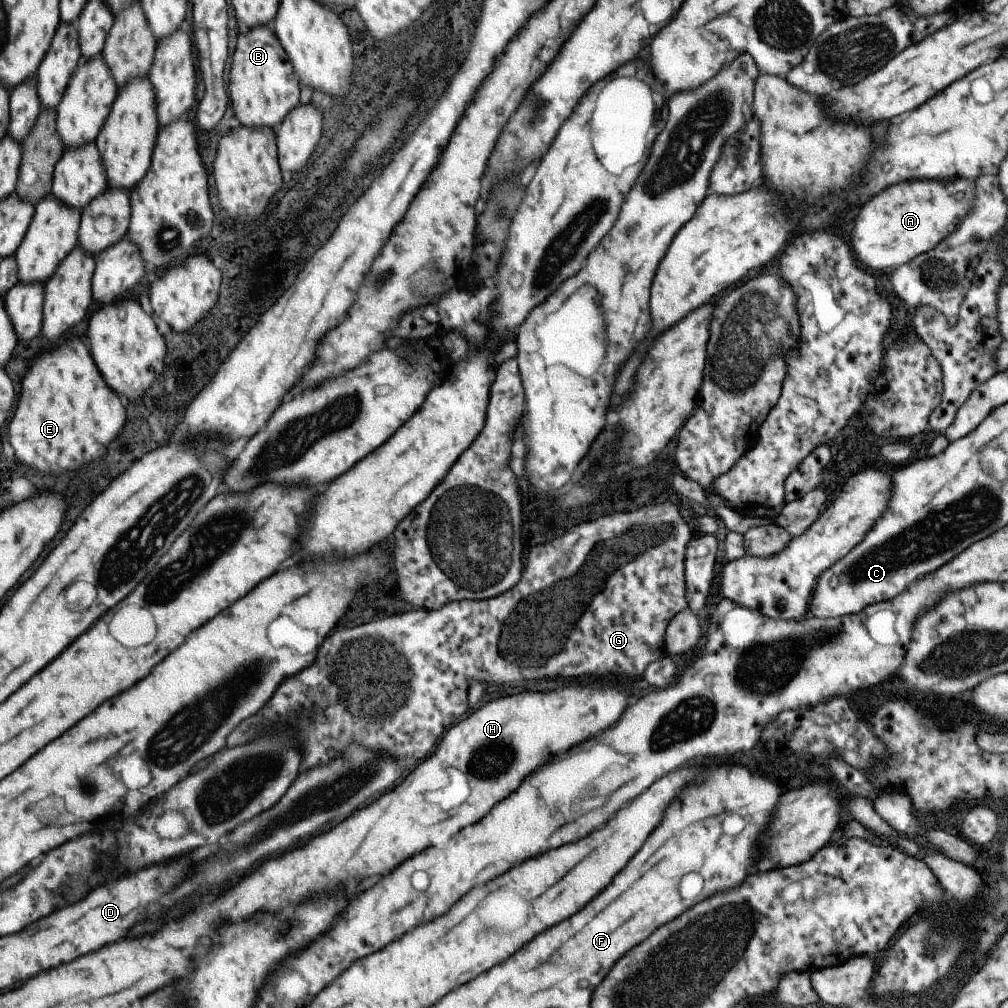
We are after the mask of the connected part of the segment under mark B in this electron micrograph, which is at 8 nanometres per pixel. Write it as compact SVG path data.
M259 24L236 38L232 62L229 66L229 93L231 108L240 125L247 128L267 126L275 129L281 120L298 104L299 82L287 54L275 34Z

